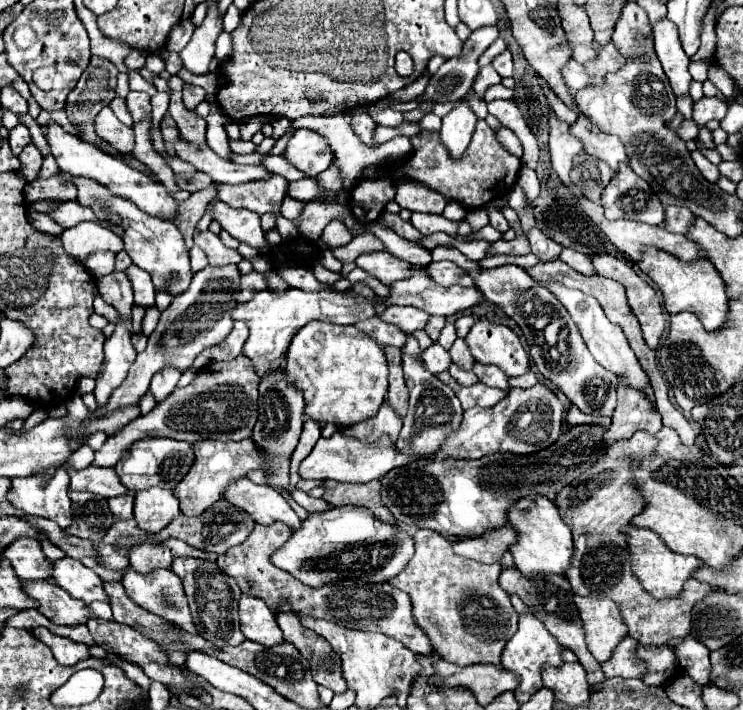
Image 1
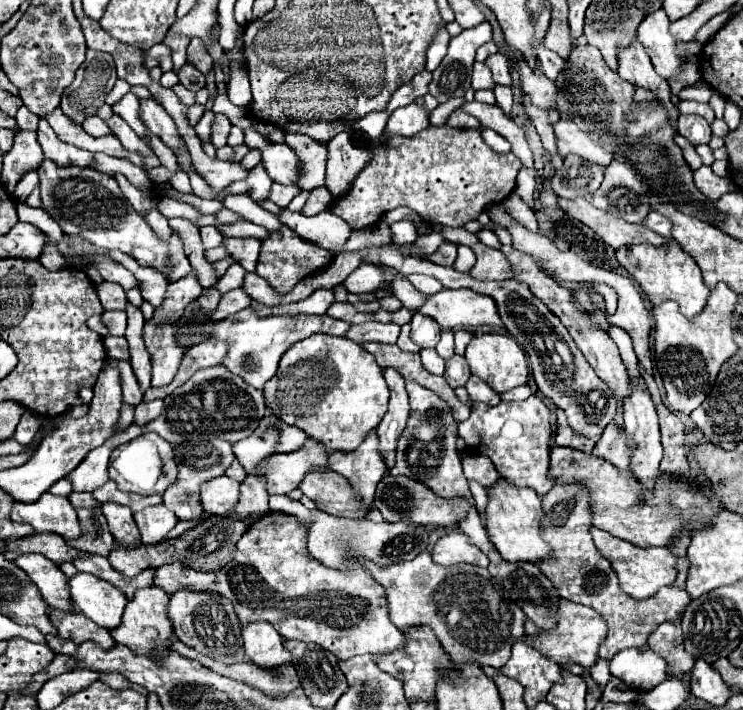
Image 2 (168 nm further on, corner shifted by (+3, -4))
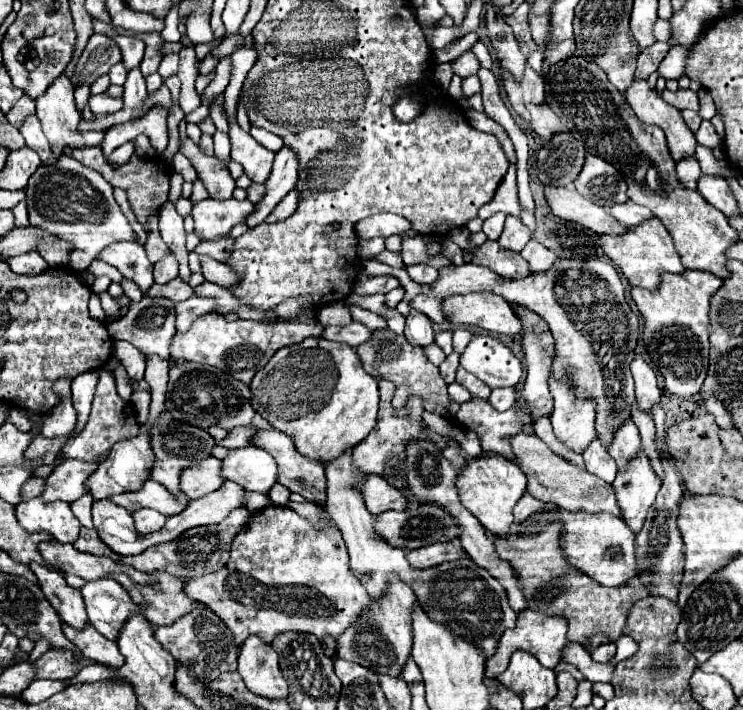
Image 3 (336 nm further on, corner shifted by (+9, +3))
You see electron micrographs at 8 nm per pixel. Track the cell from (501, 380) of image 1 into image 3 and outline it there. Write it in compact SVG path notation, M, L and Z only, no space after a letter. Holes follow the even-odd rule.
M459 368L459 370L457 370L457 382L459 382L461 386L465 386L465 388L475 396L475 398L487 400L489 394L491 394L489 386L483 384L483 382L481 382L479 378L475 378L473 374L469 374L465 368Z

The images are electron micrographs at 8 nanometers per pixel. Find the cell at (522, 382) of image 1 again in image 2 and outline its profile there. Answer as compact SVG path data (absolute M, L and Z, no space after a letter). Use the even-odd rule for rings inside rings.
M519 385L519 387L511 389L511 391L505 391L505 393L501 395L501 399L503 399L503 401L523 401L523 399L527 399L529 395L531 395L529 385Z

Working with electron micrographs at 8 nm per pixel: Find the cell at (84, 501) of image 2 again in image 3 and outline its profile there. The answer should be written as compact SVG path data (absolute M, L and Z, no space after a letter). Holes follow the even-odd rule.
M89 494L81 496L79 500L75 500L73 504L70 504L73 514L81 522L81 526L85 526L85 528L91 528L93 526L93 520L91 520L91 504L93 504L93 498Z

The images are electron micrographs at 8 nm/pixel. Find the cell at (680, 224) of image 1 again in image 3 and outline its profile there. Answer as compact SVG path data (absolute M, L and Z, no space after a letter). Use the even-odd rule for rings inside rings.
M627 200L627 202L623 202L623 204L613 204L611 208L607 208L607 212L609 212L615 220L619 220L621 224L625 224L625 226L637 226L637 224L641 224L643 220L647 220L647 218L653 216L649 208L639 206L639 204L635 204L635 202L631 202L631 200Z

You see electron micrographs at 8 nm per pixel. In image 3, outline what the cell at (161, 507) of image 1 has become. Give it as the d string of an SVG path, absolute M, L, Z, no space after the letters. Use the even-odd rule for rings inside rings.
M141 508L141 510L137 510L137 512L133 514L133 520L135 520L135 530L137 530L137 534L145 536L145 534L153 534L153 532L161 530L167 518L161 516L159 512L155 512L155 510Z

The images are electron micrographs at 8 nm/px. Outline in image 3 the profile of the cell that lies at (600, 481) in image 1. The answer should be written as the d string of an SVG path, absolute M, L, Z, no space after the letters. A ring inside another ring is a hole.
M525 494L515 504L513 516L515 520L511 524L511 536L507 536L507 540L503 540L501 536L493 536L493 542L499 558L517 568L515 576L519 578L519 588L523 590L523 596L527 600L527 608L547 612L549 616L563 614L569 626L567 638L571 642L579 642L589 652L601 644L615 642L623 634L629 608L637 600L649 596L639 578L632 578L620 587L607 587L569 568L559 546L561 524L557 506L553 504L545 504L531 494Z

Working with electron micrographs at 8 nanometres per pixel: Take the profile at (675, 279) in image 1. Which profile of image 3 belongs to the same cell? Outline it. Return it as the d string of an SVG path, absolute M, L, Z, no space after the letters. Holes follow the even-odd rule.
M655 216L651 220L645 220L643 224L637 224L635 228L629 228L623 236L601 236L599 244L601 244L603 252L613 260L613 264L621 268L623 276L629 280L631 286L657 290L659 282L661 282L661 272L681 274L685 270L681 264L681 258L673 246L671 234L661 224L661 220Z

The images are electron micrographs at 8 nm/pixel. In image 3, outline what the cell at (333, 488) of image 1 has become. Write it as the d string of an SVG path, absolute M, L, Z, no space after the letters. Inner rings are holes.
M259 428L251 440L251 446L259 446L267 452L271 452L271 456L277 462L277 482L283 484L285 488L289 488L291 492L301 494L305 500L315 502L315 504L323 504L327 500L327 478L325 478L325 468L323 464L315 462L315 460L307 460L305 456L301 456L293 444L293 440L275 430L275 428Z

